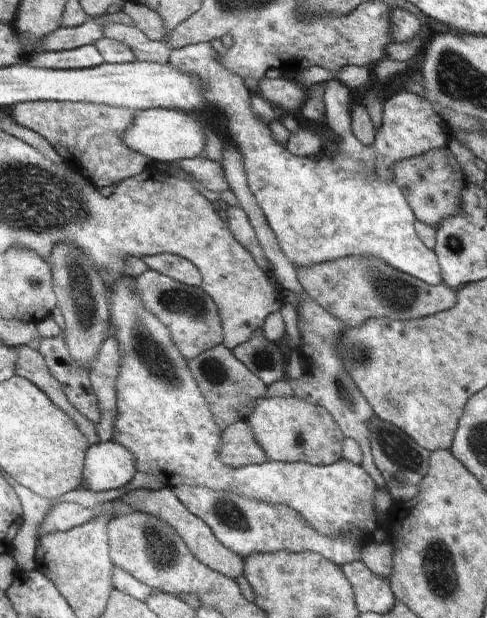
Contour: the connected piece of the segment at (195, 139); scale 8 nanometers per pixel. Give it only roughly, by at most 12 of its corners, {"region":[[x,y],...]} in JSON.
{"region":[[170,109],[132,111],[122,135],[153,162],[205,156],[206,127]]}

